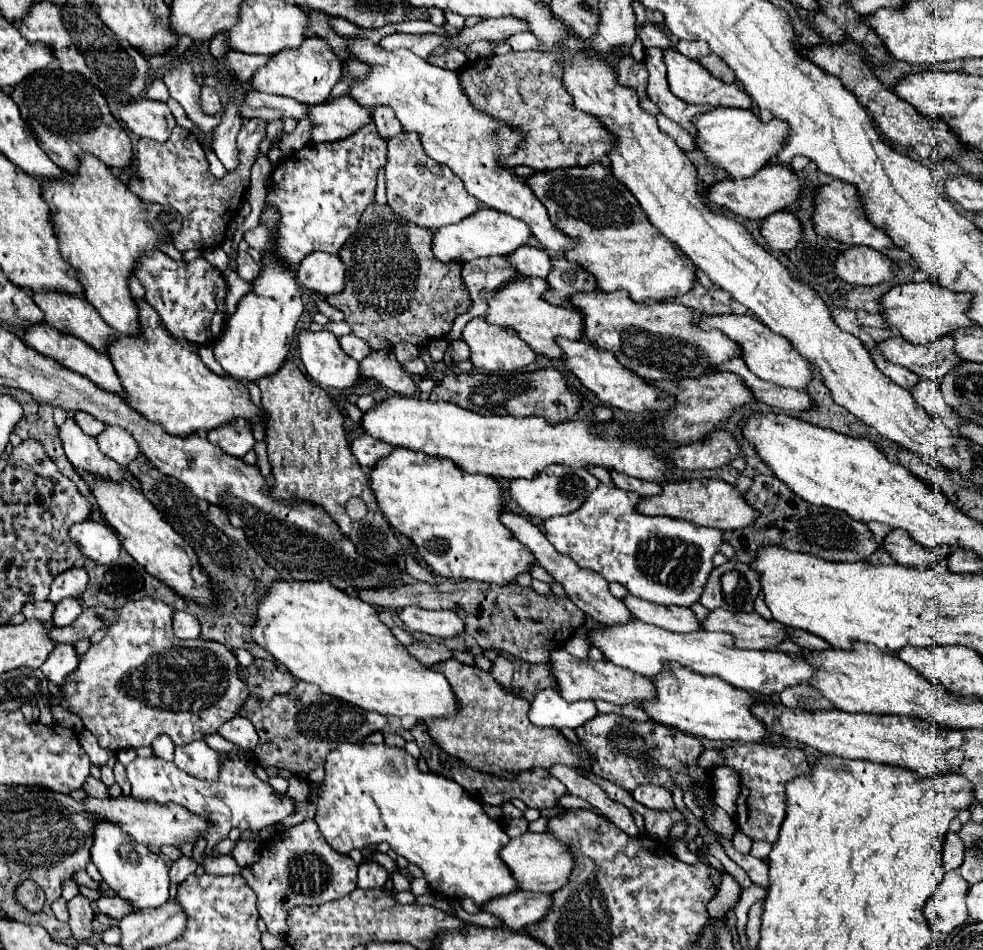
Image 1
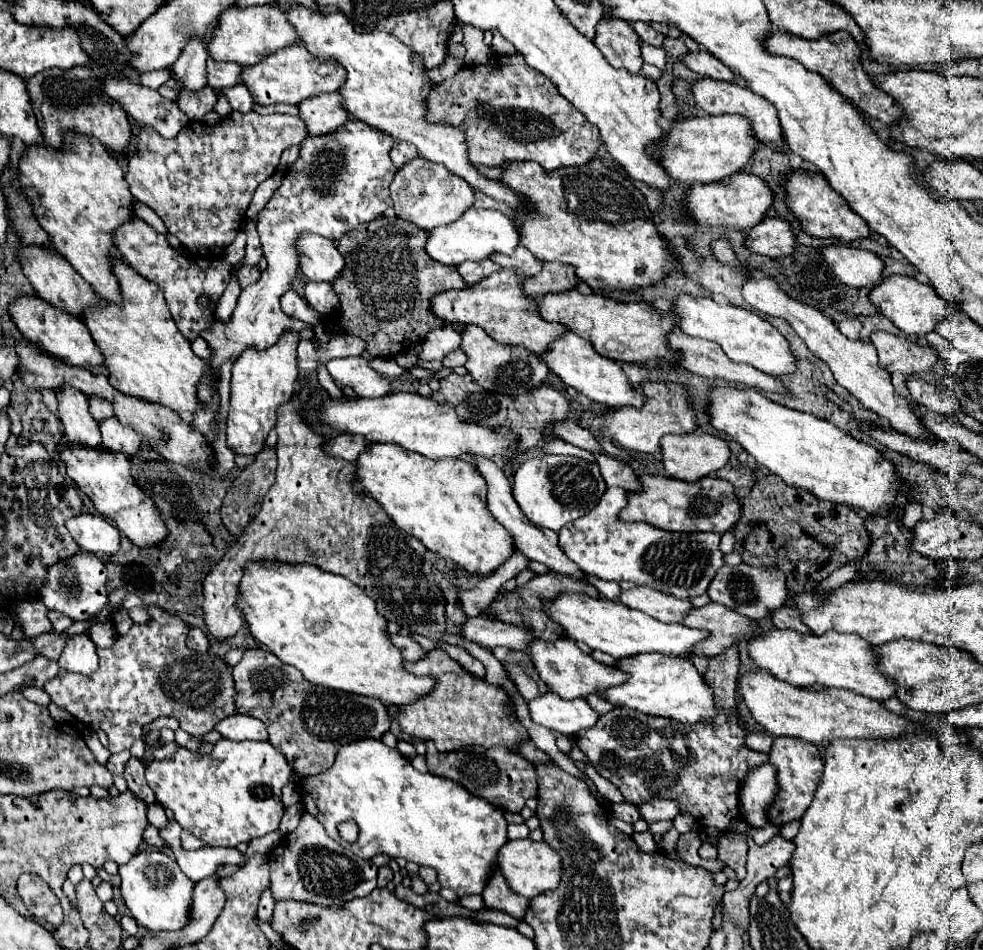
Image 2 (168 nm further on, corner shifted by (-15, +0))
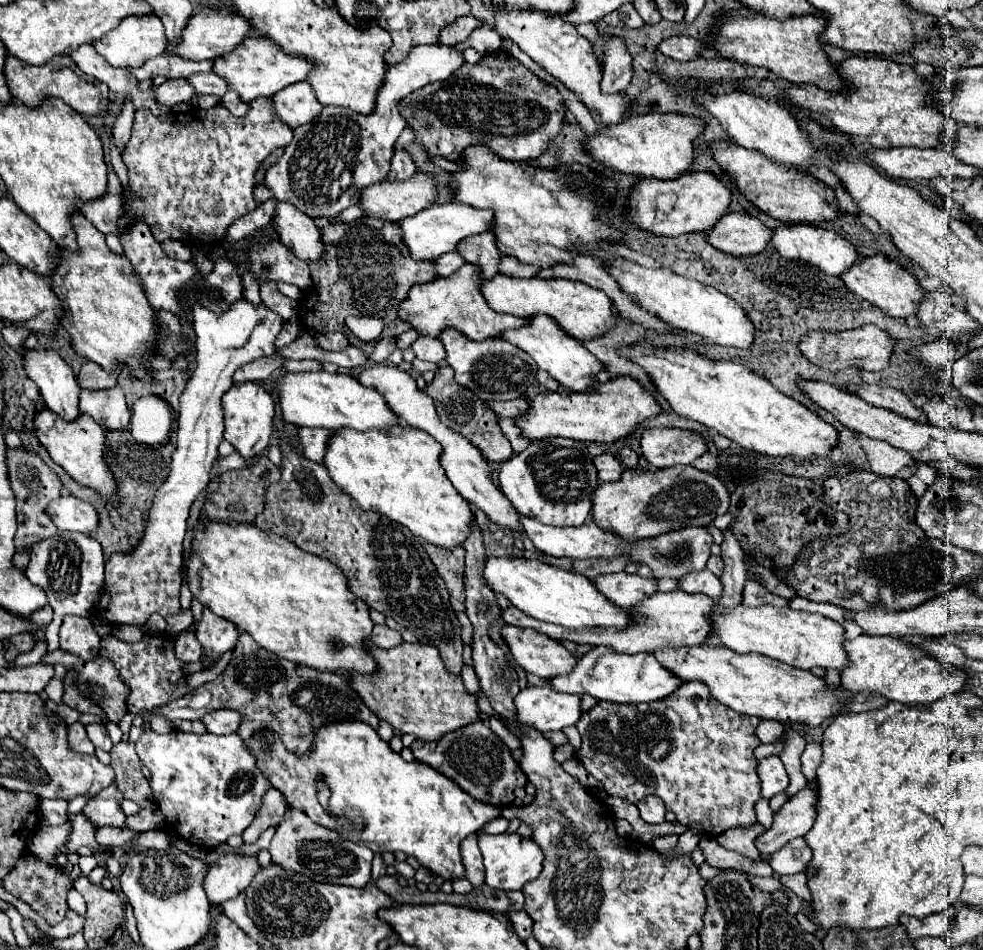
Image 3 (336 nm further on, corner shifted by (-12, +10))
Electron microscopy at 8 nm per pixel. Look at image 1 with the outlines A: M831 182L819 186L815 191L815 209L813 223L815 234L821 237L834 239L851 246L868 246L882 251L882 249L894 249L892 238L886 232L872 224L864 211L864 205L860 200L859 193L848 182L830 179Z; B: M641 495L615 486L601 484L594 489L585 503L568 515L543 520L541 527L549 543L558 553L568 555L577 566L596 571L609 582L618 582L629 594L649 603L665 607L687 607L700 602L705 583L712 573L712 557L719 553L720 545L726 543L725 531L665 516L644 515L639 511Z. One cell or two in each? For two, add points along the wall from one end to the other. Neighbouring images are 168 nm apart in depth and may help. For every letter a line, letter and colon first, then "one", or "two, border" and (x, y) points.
A: one
B: one

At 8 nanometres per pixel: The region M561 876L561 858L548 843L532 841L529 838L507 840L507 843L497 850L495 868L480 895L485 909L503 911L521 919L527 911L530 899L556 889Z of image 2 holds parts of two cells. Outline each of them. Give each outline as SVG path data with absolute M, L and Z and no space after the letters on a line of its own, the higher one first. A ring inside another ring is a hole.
M529 838L507 840L507 843L497 850L495 867L503 874L511 891L528 899L556 889L562 876L559 854L545 841L536 842Z
M498 868L492 870L489 879L487 879L486 887L480 893L485 909L491 908L496 911L503 911L505 914L513 915L513 917L523 918L527 911L530 899L517 895L508 887L503 874Z

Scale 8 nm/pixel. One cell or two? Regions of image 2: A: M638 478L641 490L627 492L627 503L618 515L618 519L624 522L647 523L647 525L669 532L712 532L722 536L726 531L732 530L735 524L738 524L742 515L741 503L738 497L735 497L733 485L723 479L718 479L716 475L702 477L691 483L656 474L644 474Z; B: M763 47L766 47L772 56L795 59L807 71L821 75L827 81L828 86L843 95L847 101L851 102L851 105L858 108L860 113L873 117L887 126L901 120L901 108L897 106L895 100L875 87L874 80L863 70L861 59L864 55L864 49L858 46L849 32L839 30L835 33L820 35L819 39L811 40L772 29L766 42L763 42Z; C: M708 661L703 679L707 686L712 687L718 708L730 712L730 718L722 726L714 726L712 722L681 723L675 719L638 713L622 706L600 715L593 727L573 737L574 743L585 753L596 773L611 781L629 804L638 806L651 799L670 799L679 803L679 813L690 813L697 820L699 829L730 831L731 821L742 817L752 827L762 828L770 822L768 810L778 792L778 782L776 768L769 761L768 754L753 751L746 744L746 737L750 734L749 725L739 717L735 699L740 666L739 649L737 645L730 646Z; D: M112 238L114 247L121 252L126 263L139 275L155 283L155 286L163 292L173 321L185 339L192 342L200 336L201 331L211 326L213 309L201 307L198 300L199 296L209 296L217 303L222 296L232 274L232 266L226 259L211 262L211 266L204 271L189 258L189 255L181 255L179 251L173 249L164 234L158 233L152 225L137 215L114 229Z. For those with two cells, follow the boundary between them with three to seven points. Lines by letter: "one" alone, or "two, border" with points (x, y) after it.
A: one
B: one
C: two, border (769, 761), (752, 769), (739, 787), (739, 807), (743, 816)
D: one

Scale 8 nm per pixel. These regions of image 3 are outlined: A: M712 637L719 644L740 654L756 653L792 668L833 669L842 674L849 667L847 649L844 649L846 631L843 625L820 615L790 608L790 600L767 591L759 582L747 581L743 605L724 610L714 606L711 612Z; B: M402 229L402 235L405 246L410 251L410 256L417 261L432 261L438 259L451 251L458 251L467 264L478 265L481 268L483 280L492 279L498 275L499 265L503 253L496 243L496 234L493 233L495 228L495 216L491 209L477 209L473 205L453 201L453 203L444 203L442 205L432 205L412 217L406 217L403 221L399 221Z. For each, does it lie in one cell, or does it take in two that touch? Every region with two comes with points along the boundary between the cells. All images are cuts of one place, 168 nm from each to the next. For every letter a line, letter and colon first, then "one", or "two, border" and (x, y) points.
A: two, border (743, 604), (770, 604), (772, 606), (789, 607)
B: two, border (492, 232), (488, 230), (466, 236), (455, 247), (455, 250)

